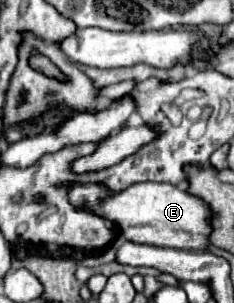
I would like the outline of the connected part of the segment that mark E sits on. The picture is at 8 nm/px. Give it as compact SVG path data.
M138 182L118 194L108 194L108 190L100 184L88 184L70 188L68 198L76 206L86 204L96 214L114 220L120 226L120 234L130 242L192 252L206 252L210 246L210 242L206 242L206 230L210 230L210 226L206 226L206 218L210 218L206 202L198 202L198 198L178 190L172 184Z

